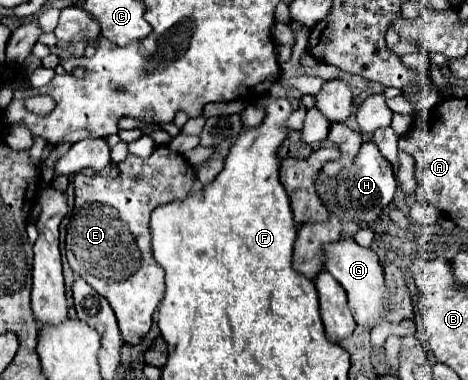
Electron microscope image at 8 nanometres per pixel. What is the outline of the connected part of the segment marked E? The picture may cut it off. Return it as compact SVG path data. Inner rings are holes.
M169 146L155 148L149 158L129 154L119 166L121 174L115 180L101 174L73 176L75 208L67 226L65 250L73 272L111 304L123 342L139 344L153 324L153 312L165 290L165 272L155 262L151 250L149 218L157 206L189 194L195 168L179 152L169 150Z

